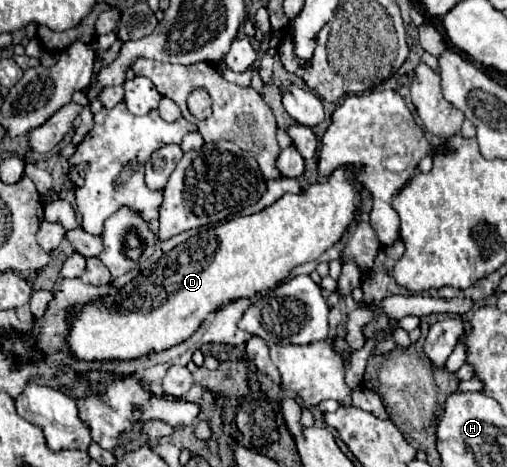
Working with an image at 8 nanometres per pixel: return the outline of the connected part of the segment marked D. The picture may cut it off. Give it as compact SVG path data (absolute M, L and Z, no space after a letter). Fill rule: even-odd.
M339 169L325 183L315 183L307 187L301 195L283 195L271 207L249 215L235 217L215 229L201 231L189 241L177 245L169 253L163 253L157 263L139 271L135 279L123 285L117 293L99 297L85 303L75 317L69 321L67 333L67 351L77 361L133 361L147 357L155 351L171 349L187 341L203 323L203 319L235 299L249 299L251 295L277 287L293 267L307 261L317 261L331 245L335 245L341 235L347 233L353 211L359 207L359 189L357 181L351 179L351 171Z

